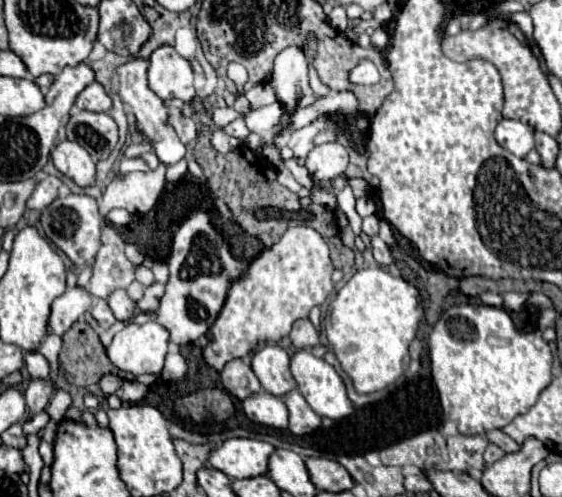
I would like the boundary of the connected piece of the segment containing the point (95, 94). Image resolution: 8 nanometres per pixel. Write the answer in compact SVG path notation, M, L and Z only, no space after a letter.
M92 82L78 94L76 106L80 110L90 110L90 112L108 112L112 108L112 100L98 82Z

